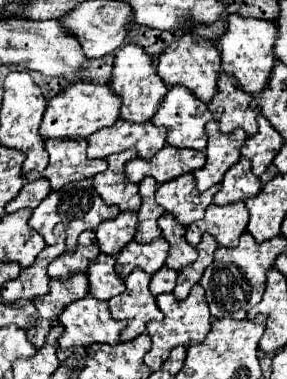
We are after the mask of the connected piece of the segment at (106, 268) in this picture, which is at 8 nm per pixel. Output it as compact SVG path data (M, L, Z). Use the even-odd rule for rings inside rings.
M99 253L99 257L87 269L89 277L89 293L95 299L109 301L111 297L125 291L123 279L115 273L115 257Z

